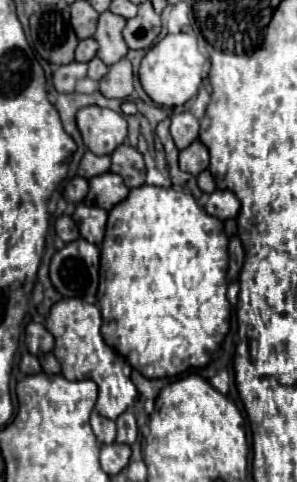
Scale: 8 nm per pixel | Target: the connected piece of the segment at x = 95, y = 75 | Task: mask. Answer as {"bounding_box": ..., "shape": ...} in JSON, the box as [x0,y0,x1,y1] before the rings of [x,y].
{"bounding_box":[88,58,108,82],"shape":[[[92,58],[92,60],[88,62],[88,78],[90,78],[90,80],[100,82],[106,72],[108,72],[108,66],[106,66],[100,58]]]}

